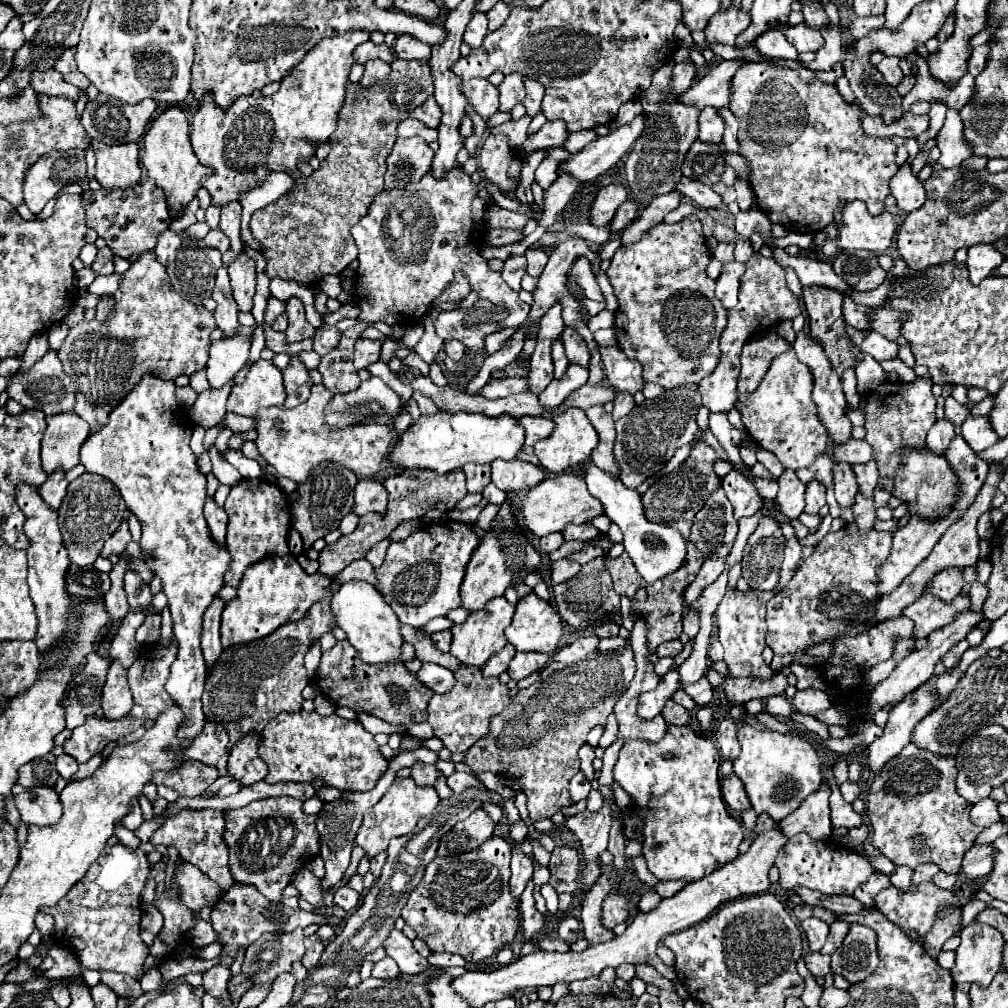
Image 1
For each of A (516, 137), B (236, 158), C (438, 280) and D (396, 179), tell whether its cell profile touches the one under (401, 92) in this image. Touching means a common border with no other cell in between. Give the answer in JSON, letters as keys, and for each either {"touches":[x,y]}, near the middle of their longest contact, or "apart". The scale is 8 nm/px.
{"A":"apart","B":{"touches":[338,111]},"C":{"touches":[358,221]},"D":{"touches":[385,163]}}

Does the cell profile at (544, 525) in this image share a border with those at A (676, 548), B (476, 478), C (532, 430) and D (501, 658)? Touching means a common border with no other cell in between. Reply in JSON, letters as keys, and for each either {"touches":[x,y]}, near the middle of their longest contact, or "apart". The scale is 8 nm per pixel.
{"A":{"touches":[592,494]},"B":"apart","C":"apart","D":"apart"}

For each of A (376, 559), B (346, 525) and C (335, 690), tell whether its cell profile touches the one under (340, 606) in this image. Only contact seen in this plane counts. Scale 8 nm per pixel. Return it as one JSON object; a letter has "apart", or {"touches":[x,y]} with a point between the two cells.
{"A":"apart","B":"apart","C":{"touches":[367,662]}}

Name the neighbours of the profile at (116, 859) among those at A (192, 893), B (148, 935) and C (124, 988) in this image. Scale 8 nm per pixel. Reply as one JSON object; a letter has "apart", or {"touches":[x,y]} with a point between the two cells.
{"A":"apart","B":{"touches":[139,929]},"C":{"touches":[119,972]}}

